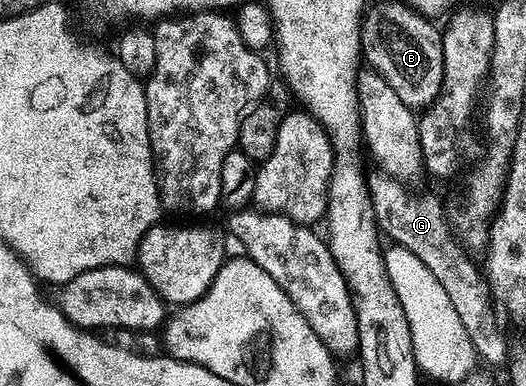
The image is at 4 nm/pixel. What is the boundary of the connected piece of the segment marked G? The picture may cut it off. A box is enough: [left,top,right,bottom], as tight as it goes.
[368,175,508,365]

